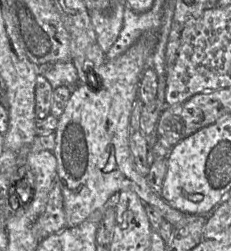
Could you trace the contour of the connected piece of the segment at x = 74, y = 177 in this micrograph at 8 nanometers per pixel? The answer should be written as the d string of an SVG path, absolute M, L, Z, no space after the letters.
M148 32L142 35L127 51L115 59L107 59L106 62L98 68L98 75L101 79L101 86L99 89L93 89L89 85L81 83L79 79L79 84L72 89L69 100L66 103L63 113L58 118L57 127L55 130L55 148L53 154L57 161L57 177L61 183L61 190L63 194L63 204L66 217L66 226L74 227L85 221L93 212L96 210L104 208L109 199L118 194L122 190L131 190L135 192L145 205L153 206L163 217L167 220L173 227L181 221L186 216L190 214L184 214L179 210L171 207L161 196L157 193L146 181L146 179L140 175L134 165L134 161L129 149L129 121L130 115L135 101L138 99L138 86L143 70L146 67L146 62L150 61L151 55L157 44L157 32Z

